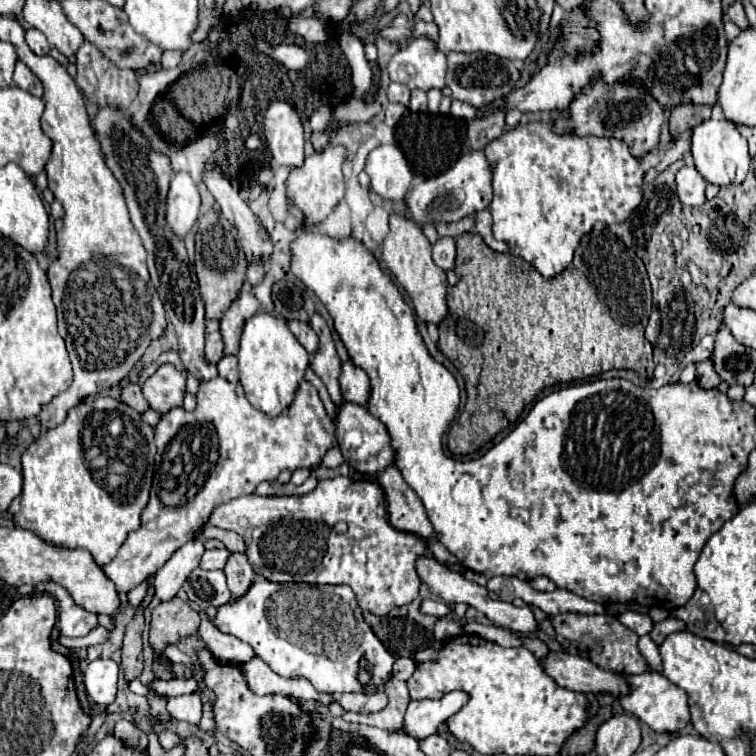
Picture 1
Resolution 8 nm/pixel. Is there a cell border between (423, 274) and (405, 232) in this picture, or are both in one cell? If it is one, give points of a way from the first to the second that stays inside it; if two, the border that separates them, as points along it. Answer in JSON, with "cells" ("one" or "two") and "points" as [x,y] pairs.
{"cells":"one","points":[[415,257]]}

